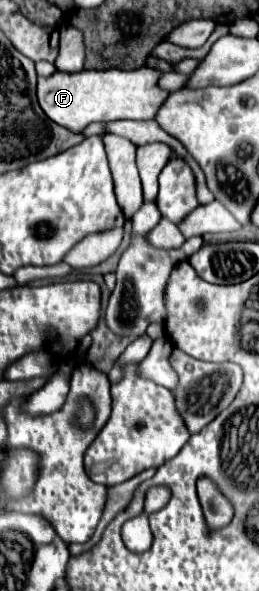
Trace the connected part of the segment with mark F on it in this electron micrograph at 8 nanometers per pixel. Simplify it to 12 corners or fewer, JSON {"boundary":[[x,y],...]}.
{"boundary":[[80,70],[38,78],[50,120],[154,120],[160,72]]}

